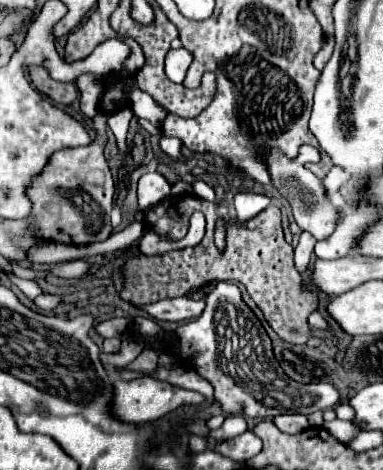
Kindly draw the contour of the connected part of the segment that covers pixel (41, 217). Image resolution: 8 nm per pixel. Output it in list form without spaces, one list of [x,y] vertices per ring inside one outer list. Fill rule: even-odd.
[[[100,113],[100,133],[88,147],[76,147],[76,149],[62,149],[50,157],[50,163],[46,169],[34,179],[28,195],[32,199],[32,217],[28,221],[36,223],[40,229],[40,235],[48,241],[56,243],[68,243],[68,245],[88,245],[96,241],[106,241],[112,233],[110,225],[110,207],[114,203],[114,179],[110,173],[110,167],[102,155],[106,145],[106,113]]]

